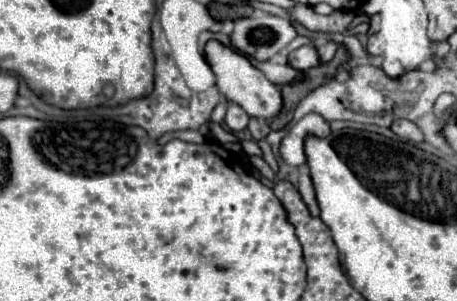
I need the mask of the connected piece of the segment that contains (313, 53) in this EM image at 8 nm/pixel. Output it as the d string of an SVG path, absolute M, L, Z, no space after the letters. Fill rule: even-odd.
M313 45L299 47L289 55L289 65L299 69L299 71L307 71L307 69L319 65L319 63L321 63L321 59L319 59L319 53L317 53L317 49Z

